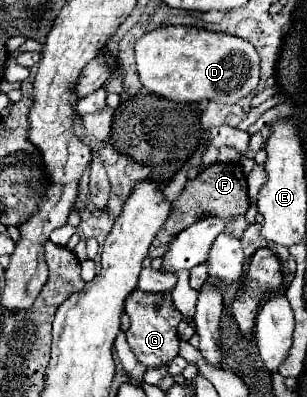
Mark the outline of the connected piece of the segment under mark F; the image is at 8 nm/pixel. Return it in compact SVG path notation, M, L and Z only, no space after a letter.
M217 163L217 165L211 165L211 167L203 169L197 179L187 181L183 193L173 201L169 219L165 221L165 225L159 231L159 235L153 239L153 245L155 247L167 245L173 235L181 233L183 229L187 229L195 221L199 221L203 217L209 217L209 215L223 217L227 221L225 233L231 233L235 237L241 237L243 231L249 227L249 223L245 219L248 207L247 181L245 181L245 173L243 173L241 165L239 163Z

